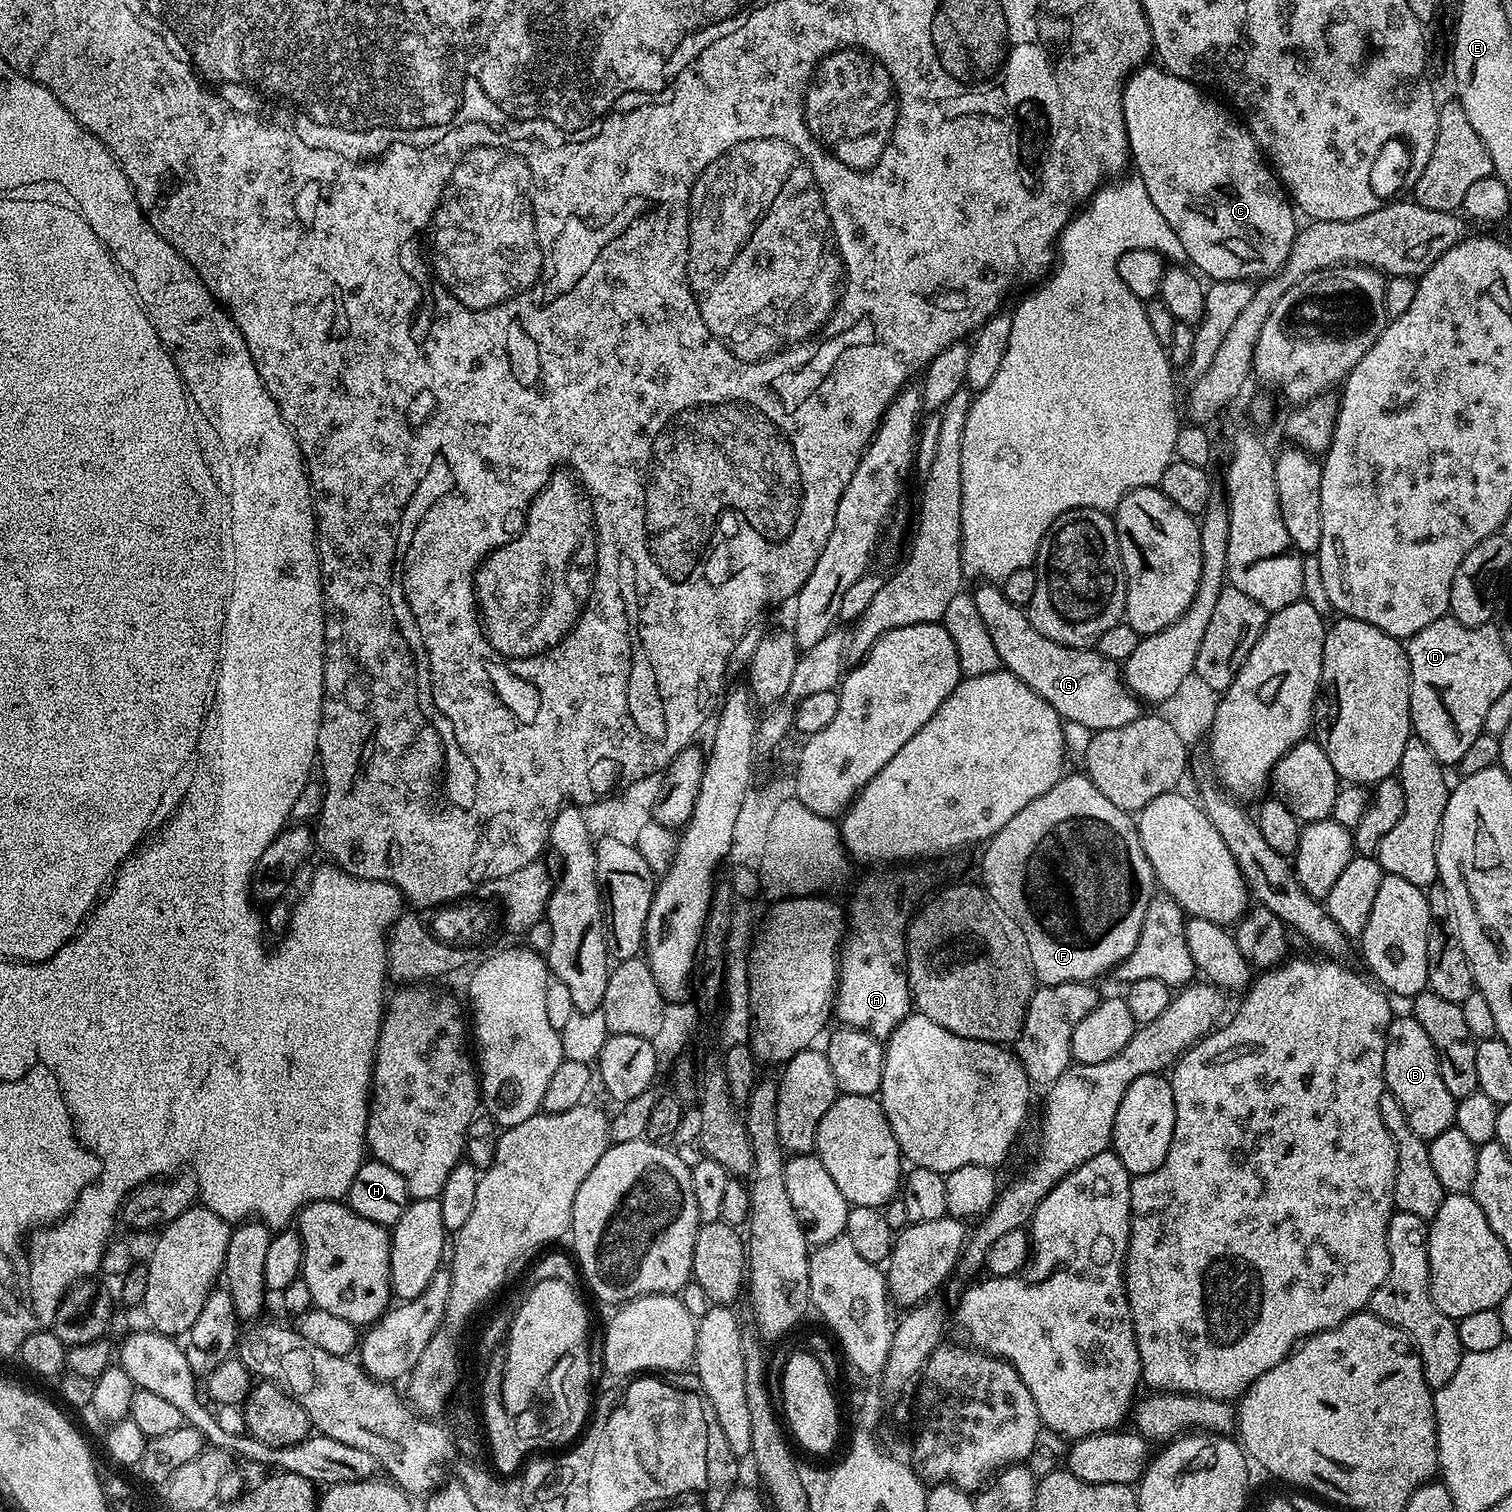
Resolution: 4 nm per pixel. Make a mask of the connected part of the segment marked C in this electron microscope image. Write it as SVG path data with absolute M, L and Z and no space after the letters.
M1163 66L1148 67L1137 68L1124 86L1128 151L1131 163L1140 171L1138 179L1146 186L1154 206L1158 206L1158 214L1178 234L1187 263L1212 282L1256 282L1274 275L1286 262L1298 231L1297 213L1284 185L1247 128L1219 99L1211 100L1207 91Z

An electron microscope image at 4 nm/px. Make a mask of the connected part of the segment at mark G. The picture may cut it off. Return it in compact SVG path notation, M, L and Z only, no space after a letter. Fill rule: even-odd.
M992 582L977 583L976 593L972 596L974 614L982 618L982 626L986 626L986 634L990 634L990 642L994 642L994 650L998 650L1001 665L1007 671L1013 672L1034 694L1038 694L1060 715L1061 721L1080 722L1093 732L1114 730L1114 726L1126 726L1126 722L1134 722L1142 714L1141 701L1137 700L1124 686L1121 669L1117 661L1107 660L1101 652L1087 648L1067 648L1064 644L1054 642L1038 630L1034 630L1032 621L1028 619L1023 607L1016 607L1008 601L1002 588Z

